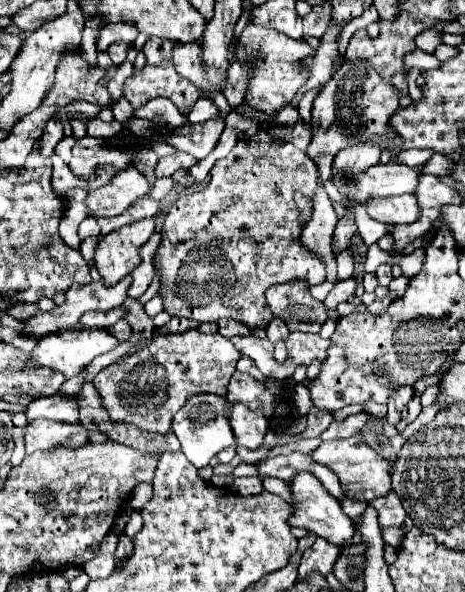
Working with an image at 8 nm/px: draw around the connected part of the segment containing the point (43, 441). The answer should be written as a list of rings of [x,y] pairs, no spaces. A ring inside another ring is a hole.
[[[37,418],[27,424],[25,450],[33,452],[55,452],[59,448],[75,450],[87,444],[87,430],[81,424],[65,424],[55,420]]]

